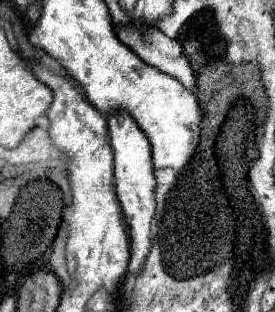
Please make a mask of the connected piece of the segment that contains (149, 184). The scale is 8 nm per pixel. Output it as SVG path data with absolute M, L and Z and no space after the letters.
M117 112L109 116L109 136L111 136L111 146L115 154L115 188L117 188L117 198L123 206L123 214L129 226L129 248L131 248L131 258L129 258L129 272L139 274L143 270L145 258L151 250L151 224L155 220L155 168L151 162L151 148L147 136L137 128L135 120L131 120L129 114Z

